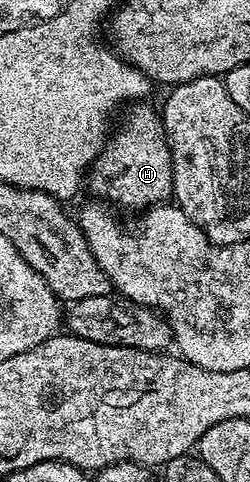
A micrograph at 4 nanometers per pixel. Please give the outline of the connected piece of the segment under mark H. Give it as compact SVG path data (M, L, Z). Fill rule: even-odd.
M130 104L121 111L122 123L115 130L113 127L88 171L88 186L90 182L90 190L94 193L91 195L115 207L127 206L130 210L138 211L165 203L174 192L172 156L161 113L155 107L153 110L150 106L142 105L146 104Z

